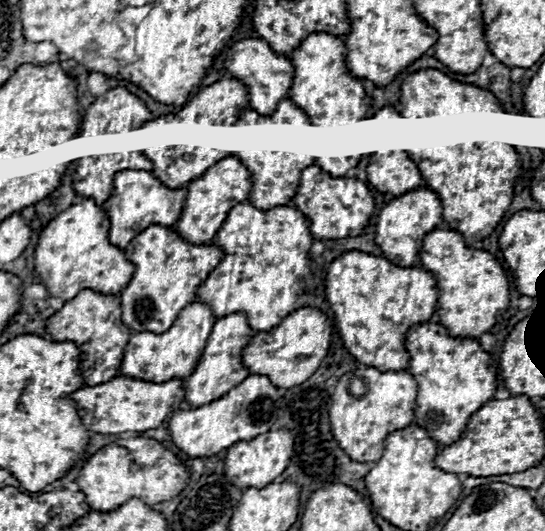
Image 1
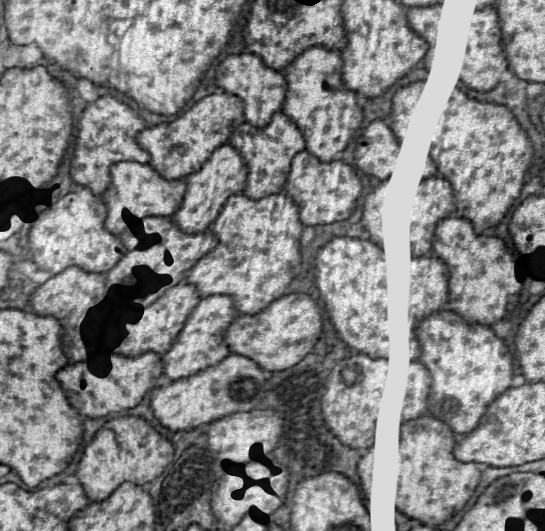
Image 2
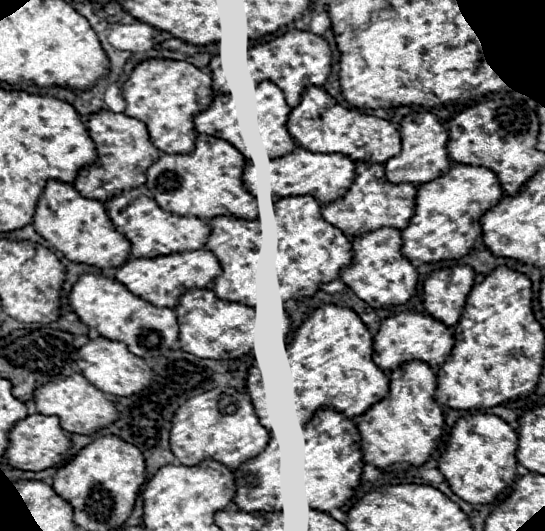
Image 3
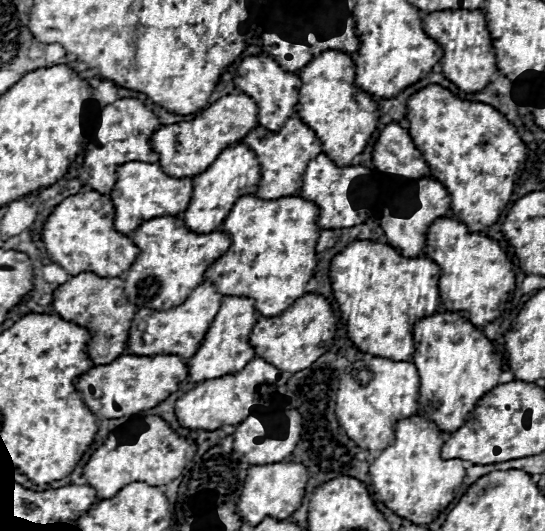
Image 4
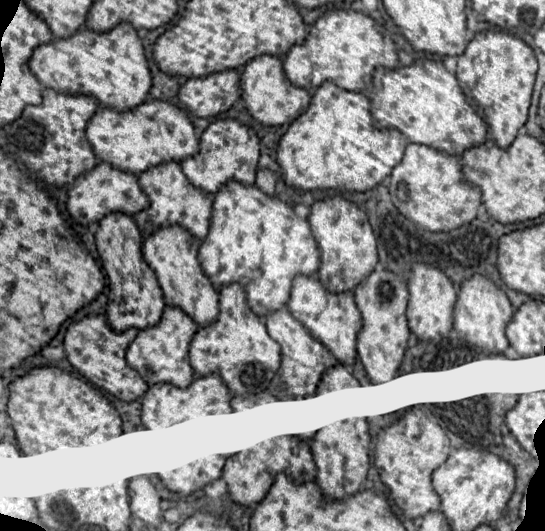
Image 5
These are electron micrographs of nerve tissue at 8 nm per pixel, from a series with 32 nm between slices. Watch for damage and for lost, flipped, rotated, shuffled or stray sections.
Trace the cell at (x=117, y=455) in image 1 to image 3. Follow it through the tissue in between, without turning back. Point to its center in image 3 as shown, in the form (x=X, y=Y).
(x=28, y=279)

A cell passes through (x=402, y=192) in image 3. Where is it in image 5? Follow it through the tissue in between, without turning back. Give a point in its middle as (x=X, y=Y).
(x=173, y=198)

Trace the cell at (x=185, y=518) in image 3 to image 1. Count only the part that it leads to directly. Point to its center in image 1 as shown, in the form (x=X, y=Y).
(x=409, y=492)

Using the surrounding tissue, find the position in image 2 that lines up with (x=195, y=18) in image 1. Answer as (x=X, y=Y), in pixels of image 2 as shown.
(x=179, y=33)

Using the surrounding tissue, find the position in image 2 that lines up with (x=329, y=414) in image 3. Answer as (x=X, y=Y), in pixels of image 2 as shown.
(x=429, y=325)

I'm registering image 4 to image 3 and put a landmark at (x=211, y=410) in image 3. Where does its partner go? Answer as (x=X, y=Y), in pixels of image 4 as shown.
(x=355, y=391)

